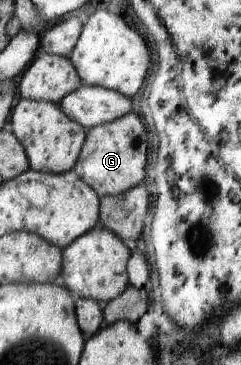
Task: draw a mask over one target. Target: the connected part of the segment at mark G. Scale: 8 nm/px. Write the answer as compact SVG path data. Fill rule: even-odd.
M131 110L118 120L112 120L112 122L87 130L73 170L99 197L124 194L145 182L144 167L147 150L146 128L138 115Z

